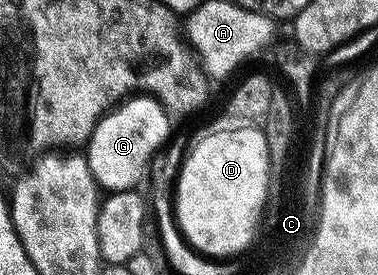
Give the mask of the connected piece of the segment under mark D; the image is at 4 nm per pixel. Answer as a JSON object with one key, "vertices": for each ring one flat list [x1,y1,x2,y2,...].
{"vertices":[[233,125,230,131,213,131,210,135,205,135,193,148,188,148,189,156,180,164,179,172,181,176,177,179,177,189,175,188,175,214,176,223,184,235,186,242,194,251,206,257,237,257,235,255,246,250,249,240,249,227,253,227,253,222,257,220,257,211,261,211,261,199,265,199,265,151,270,148,267,145,267,137,264,136,262,128,257,125]]}

